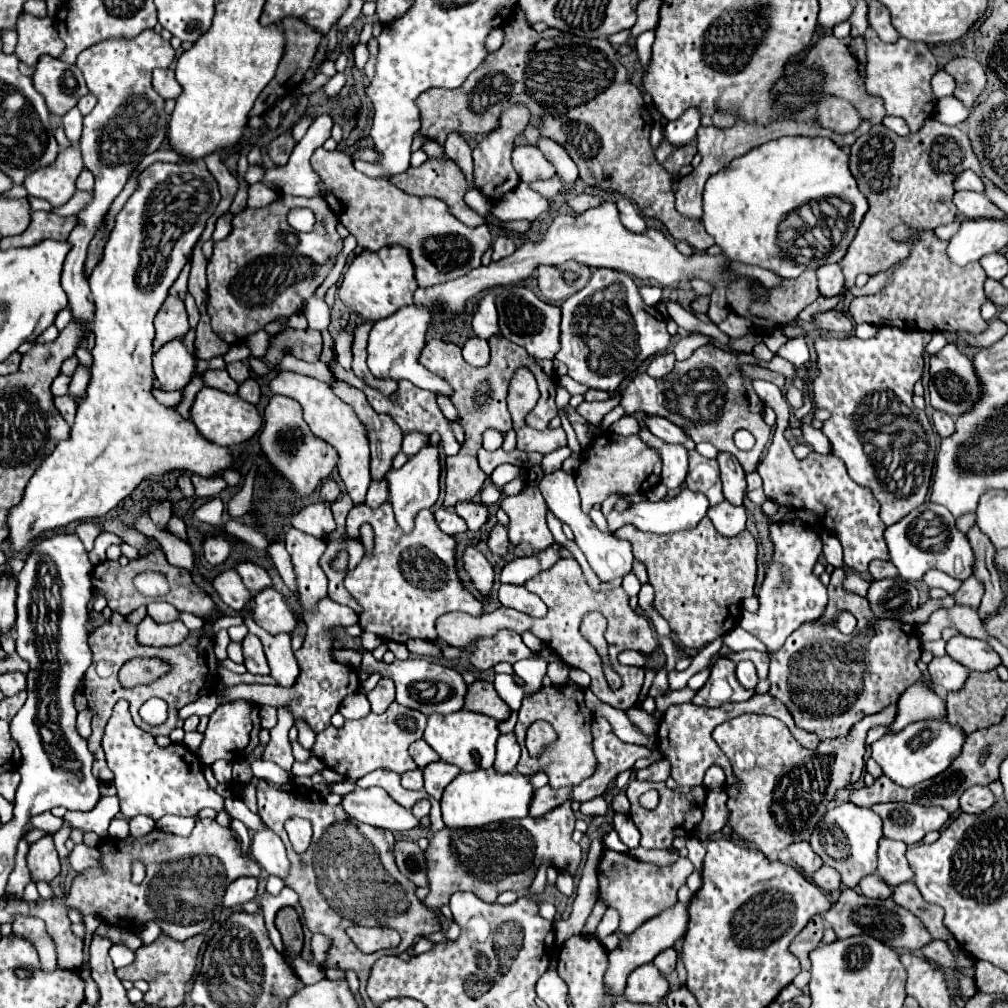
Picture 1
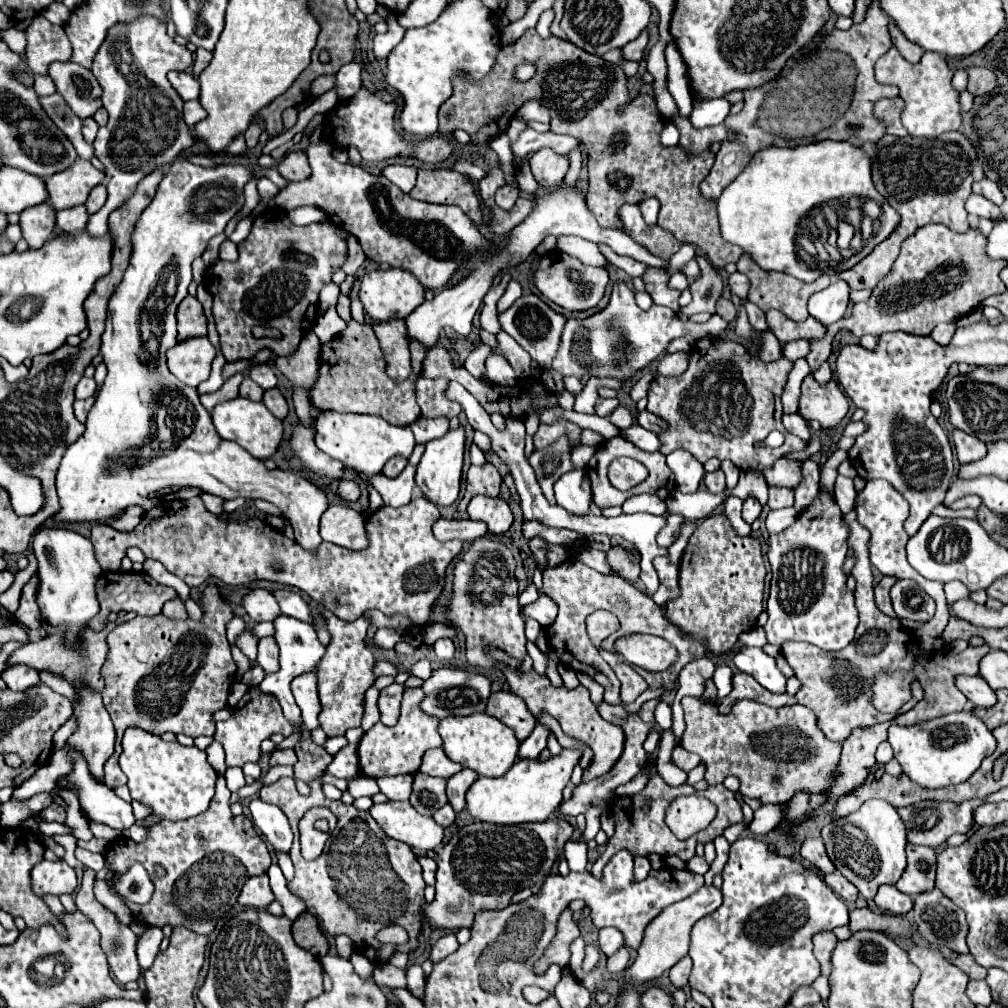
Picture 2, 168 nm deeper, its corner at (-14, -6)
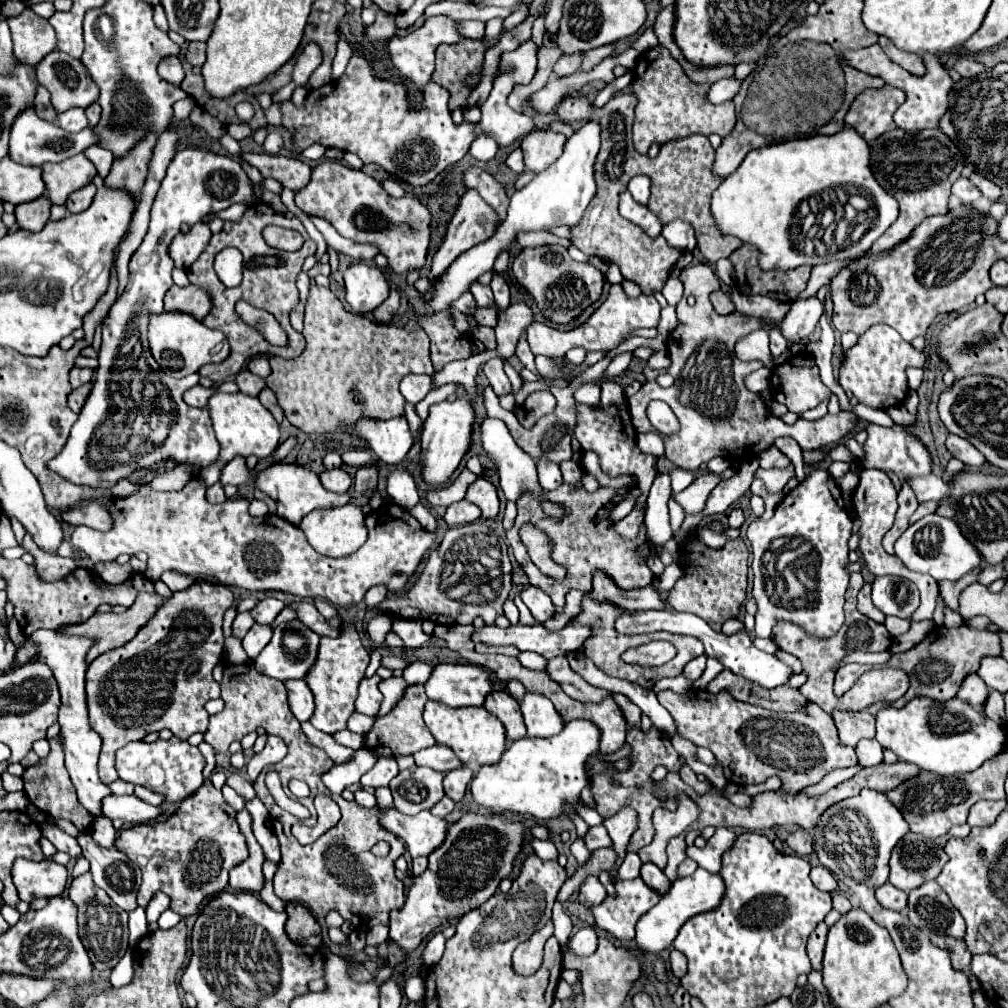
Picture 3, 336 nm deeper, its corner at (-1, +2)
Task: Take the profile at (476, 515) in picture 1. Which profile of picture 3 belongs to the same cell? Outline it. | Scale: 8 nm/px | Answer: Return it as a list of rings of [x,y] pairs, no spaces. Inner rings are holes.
[[[477,478],[465,492],[465,500],[481,508],[481,518],[489,520],[499,514],[499,498],[495,486],[487,478]]]

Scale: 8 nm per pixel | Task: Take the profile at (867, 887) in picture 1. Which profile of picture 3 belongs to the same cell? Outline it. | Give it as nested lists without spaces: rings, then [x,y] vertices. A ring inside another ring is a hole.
[[[885,882],[881,888],[877,888],[875,892],[877,896],[877,902],[883,906],[883,908],[889,908],[889,910],[903,910],[907,906],[907,894],[895,886],[891,886],[889,882]]]

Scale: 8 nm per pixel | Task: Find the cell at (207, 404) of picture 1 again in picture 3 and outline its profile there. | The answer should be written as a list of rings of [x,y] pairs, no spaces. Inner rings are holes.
[[[235,392],[235,394],[213,394],[209,398],[209,416],[213,422],[215,436],[221,444],[221,458],[207,468],[201,470],[201,480],[205,486],[213,486],[221,475],[221,470],[227,460],[233,456],[251,456],[255,454],[257,458],[267,458],[279,444],[279,424],[271,416],[271,412],[257,400],[247,394]]]

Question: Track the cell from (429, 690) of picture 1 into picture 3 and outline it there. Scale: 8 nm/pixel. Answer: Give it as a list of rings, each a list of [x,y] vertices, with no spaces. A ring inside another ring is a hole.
[[[437,664],[425,682],[429,700],[447,706],[481,706],[491,692],[489,674],[473,664]]]

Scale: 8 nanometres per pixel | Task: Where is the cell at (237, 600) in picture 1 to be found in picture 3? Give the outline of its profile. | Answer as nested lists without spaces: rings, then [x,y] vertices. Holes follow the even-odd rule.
[[[263,598],[263,600],[257,602],[255,608],[251,608],[251,616],[259,624],[271,624],[283,606],[285,604],[277,598]]]

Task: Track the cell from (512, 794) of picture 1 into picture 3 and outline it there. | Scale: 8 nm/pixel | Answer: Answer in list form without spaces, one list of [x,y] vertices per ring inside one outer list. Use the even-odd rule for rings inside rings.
[[[573,720],[565,724],[561,734],[551,738],[521,738],[511,742],[503,752],[503,758],[495,766],[481,766],[473,776],[469,790],[479,806],[533,814],[539,820],[549,820],[561,814],[563,800],[577,800],[581,790],[589,784],[583,774],[583,764],[591,754],[597,752],[599,730],[587,720]]]

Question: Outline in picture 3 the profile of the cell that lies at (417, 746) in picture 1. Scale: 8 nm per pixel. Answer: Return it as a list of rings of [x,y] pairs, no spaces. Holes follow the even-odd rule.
[[[439,744],[415,752],[413,758],[415,758],[417,766],[427,766],[427,768],[433,768],[439,772],[449,772],[449,770],[461,766],[461,760],[453,754],[453,750],[447,746],[439,746]]]

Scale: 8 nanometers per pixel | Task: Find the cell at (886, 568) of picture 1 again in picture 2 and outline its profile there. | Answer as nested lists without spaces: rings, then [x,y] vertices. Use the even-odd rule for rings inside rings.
[[[884,576],[878,584],[876,584],[876,588],[874,588],[874,600],[876,600],[876,606],[886,614],[886,616],[890,616],[890,618],[896,618],[896,614],[894,614],[894,610],[892,610],[892,604],[890,604],[890,596],[888,596],[888,592],[890,592],[890,588],[896,584],[896,578],[892,580],[890,576]]]

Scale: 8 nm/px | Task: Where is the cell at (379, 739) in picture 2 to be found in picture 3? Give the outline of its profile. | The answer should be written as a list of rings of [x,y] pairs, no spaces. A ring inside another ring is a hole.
[[[415,684],[409,686],[403,694],[403,698],[395,704],[395,708],[385,714],[385,716],[377,716],[371,730],[365,734],[365,742],[363,748],[377,754],[377,756],[407,756],[407,754],[415,754],[417,750],[423,750],[427,746],[435,744],[435,738],[431,736],[431,732],[427,730],[425,722],[423,722],[423,706],[427,702],[423,684]]]

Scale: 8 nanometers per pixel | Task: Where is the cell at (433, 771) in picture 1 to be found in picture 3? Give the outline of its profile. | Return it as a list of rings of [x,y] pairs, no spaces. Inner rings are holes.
[[[461,766],[461,768],[455,768],[455,770],[449,770],[445,774],[445,780],[443,780],[443,786],[445,786],[445,794],[453,800],[453,802],[459,802],[467,790],[467,784],[471,780],[473,772],[467,768],[467,766]]]

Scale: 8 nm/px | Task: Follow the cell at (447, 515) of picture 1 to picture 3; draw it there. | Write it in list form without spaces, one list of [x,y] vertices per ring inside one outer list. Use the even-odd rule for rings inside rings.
[[[461,500],[447,508],[445,522],[449,526],[463,526],[463,524],[471,524],[471,522],[479,520],[479,516],[481,516],[481,512],[479,512],[479,508],[475,508],[475,504],[467,504],[465,500]]]

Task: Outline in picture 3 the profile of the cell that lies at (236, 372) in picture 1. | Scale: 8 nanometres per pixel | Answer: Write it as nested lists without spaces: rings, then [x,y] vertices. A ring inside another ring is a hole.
[[[255,356],[255,358],[251,358],[249,364],[247,364],[247,368],[249,368],[251,374],[255,374],[255,376],[259,376],[259,378],[267,378],[269,372],[271,372],[269,362],[267,362],[265,356]]]

